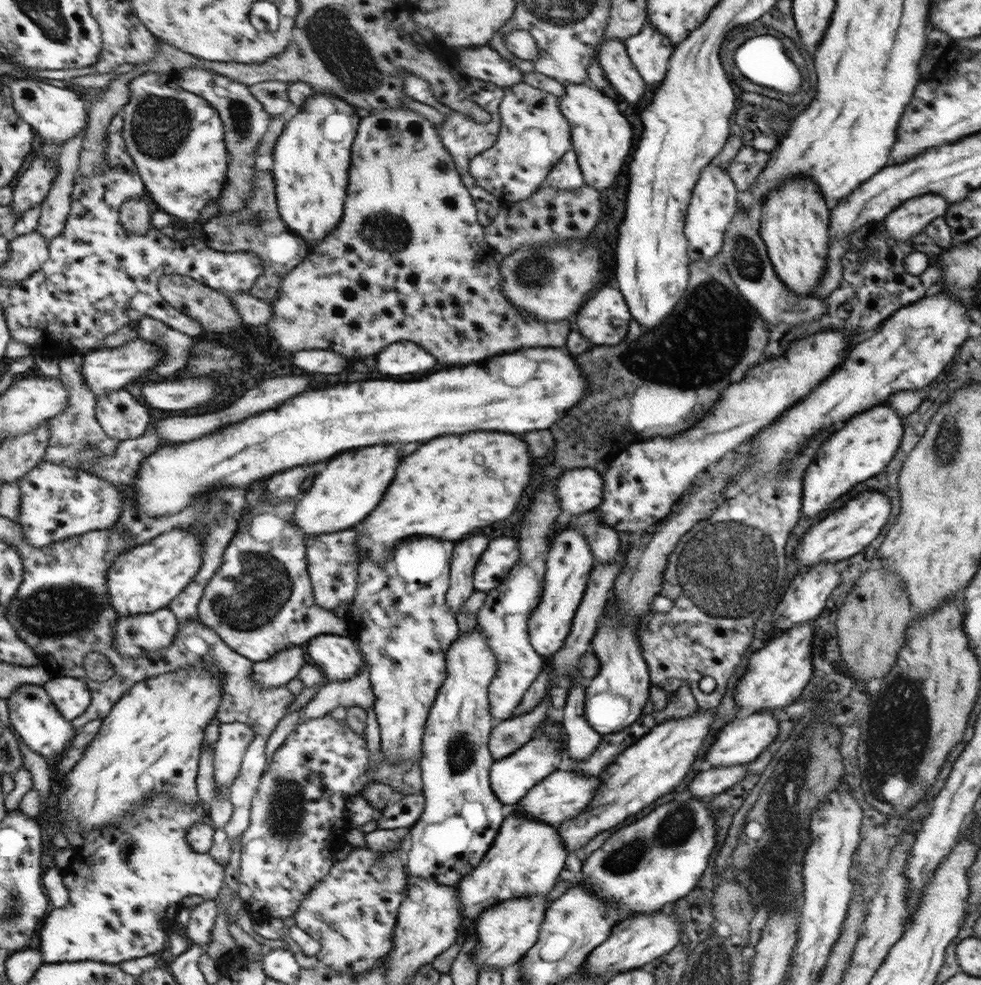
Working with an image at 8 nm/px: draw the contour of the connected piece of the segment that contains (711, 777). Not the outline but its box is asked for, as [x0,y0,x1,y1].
[688,764,747,799]

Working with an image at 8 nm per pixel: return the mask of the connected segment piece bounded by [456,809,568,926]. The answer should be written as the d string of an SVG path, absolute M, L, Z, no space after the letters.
M507 811L503 826L499 828L491 851L482 860L479 867L456 885L459 891L460 913L464 914L464 926L476 924L478 917L486 911L510 899L522 899L523 896L547 894L554 888L560 872L565 866L568 850L557 828L552 828L544 820L526 818L519 812Z

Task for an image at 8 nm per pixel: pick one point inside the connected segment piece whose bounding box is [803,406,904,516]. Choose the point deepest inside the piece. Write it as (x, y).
(862, 450)

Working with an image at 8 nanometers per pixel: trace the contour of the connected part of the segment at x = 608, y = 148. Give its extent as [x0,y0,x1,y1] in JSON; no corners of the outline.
[559,83,632,190]

